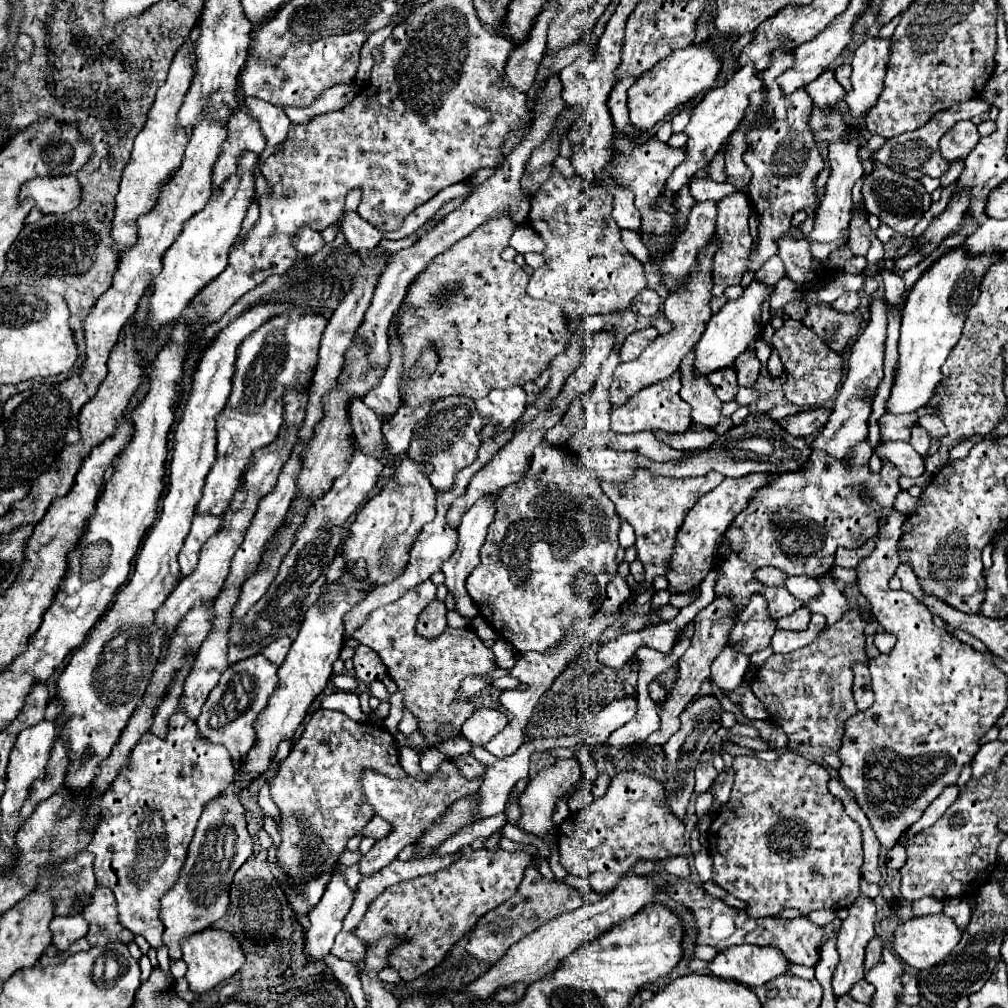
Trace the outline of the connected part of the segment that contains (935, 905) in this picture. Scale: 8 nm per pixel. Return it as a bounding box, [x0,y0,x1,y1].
[912,897,942,917]

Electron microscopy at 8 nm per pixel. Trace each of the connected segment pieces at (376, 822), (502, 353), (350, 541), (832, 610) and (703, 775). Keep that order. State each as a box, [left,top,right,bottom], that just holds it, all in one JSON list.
[[360,817,390,839],[394,217,568,407],[342,455,436,585],[806,575,846,623],[696,761,718,793]]

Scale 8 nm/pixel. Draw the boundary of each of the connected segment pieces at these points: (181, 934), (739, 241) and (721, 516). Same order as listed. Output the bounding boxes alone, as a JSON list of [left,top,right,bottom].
[[160,795,252,959],[712,193,752,297],[666,473,774,593]]

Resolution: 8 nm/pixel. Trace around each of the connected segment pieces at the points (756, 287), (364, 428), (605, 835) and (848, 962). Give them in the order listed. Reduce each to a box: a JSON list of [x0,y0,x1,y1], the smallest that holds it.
[[694,279,776,375],[348,397,386,457],[558,771,686,893],[832,895,876,995]]

